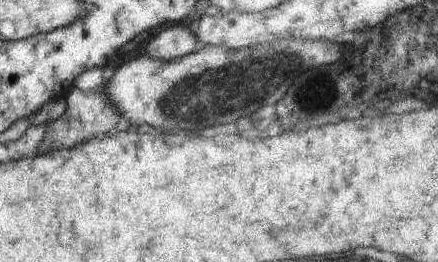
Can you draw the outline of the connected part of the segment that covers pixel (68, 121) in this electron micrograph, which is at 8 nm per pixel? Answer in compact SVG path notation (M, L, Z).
M103 82L99 87L87 92L71 87L64 99L66 100L64 113L55 121L45 122L46 130L42 141L39 143L38 152L41 152L41 148L53 148L53 146L71 147L75 143L103 136L117 124L117 120L120 118L119 113L106 97Z

